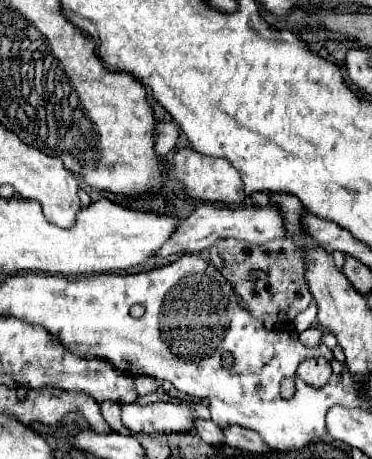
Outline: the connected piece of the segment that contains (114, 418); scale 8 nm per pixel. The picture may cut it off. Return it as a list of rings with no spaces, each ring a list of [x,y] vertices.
[[[104,400],[100,402],[100,412],[104,416],[104,420],[108,422],[108,426],[120,434],[126,436],[132,436],[132,433],[129,429],[124,428],[122,420],[120,420],[120,404],[118,402],[112,402],[112,400]]]

